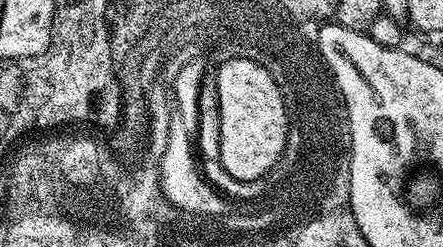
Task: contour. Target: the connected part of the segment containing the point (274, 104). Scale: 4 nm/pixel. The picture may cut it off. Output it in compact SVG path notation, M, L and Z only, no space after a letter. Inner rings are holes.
M241 58L229 60L223 72L214 74L214 83L221 108L221 152L218 164L234 179L246 182L251 176L259 176L260 172L268 168L268 164L271 164L272 160L276 159L277 152L280 152L281 144L285 143L287 108L274 78L258 62Z

